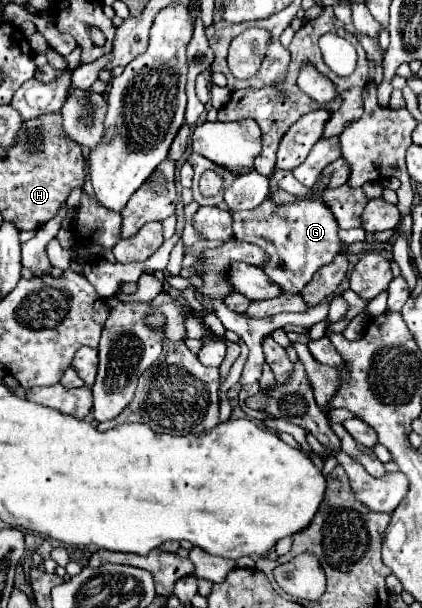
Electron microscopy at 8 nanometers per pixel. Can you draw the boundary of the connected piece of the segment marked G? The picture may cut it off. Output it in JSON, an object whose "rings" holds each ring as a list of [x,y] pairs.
{"rings":[[[318,176],[310,194],[298,196],[294,204],[274,204],[274,200],[266,198],[258,208],[234,212],[234,238],[246,240],[250,244],[260,246],[268,256],[268,264],[262,268],[274,284],[278,284],[284,292],[298,294],[318,272],[318,268],[330,264],[334,256],[342,252],[338,238],[338,222],[330,208],[326,208],[322,194],[328,188],[328,178]]]}

